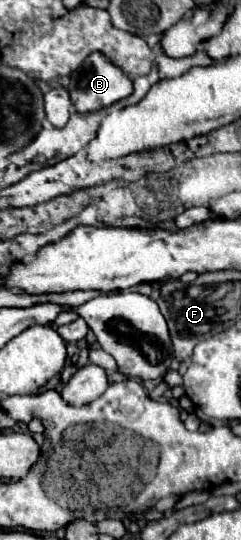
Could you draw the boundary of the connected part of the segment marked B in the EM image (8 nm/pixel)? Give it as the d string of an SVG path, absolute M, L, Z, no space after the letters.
M90 54L70 76L70 98L76 112L96 112L132 94L132 80L104 54Z

